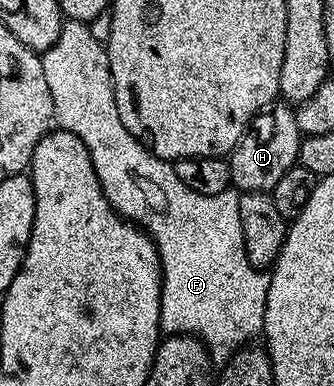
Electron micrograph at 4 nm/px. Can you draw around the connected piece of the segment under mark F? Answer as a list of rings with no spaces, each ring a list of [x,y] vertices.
[[[65,22],[64,27],[60,31],[58,41],[54,41],[54,45],[49,51],[43,52],[44,72],[46,73],[46,85],[50,85],[50,97],[52,98],[52,113],[55,122],[58,124],[59,130],[74,133],[74,137],[78,137],[78,141],[82,141],[82,145],[86,145],[86,149],[90,153],[90,161],[94,165],[94,173],[98,173],[98,181],[102,185],[104,195],[110,201],[110,205],[118,215],[123,215],[129,223],[137,224],[141,231],[152,240],[156,246],[156,252],[160,254],[160,329],[161,332],[168,335],[191,335],[200,340],[204,344],[209,356],[213,360],[226,361],[234,351],[240,350],[241,347],[251,344],[252,339],[261,334],[264,330],[264,306],[266,305],[266,293],[268,292],[268,275],[263,270],[254,265],[250,265],[250,261],[246,257],[246,249],[244,248],[244,238],[242,237],[242,221],[238,213],[238,205],[240,204],[240,195],[235,190],[229,189],[222,193],[214,193],[207,195],[206,193],[194,193],[194,189],[190,189],[190,185],[182,185],[182,181],[178,178],[175,166],[167,159],[159,159],[159,157],[149,151],[144,144],[140,143],[132,134],[130,129],[126,129],[126,125],[122,125],[122,117],[118,117],[118,105],[114,101],[114,89],[112,88],[112,78],[110,77],[110,65],[108,64],[108,53],[103,42],[96,40],[96,35],[92,32],[93,28],[86,23]]]

